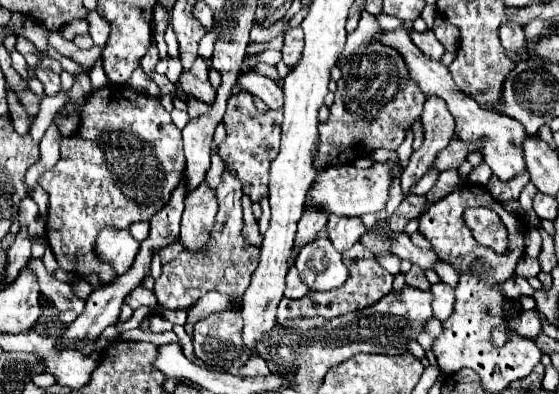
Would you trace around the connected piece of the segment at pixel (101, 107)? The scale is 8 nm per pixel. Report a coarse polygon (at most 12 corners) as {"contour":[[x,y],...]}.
{"contour":[[106,85],[38,183],[58,267],[116,273],[96,231],[148,221],[184,171],[162,103]]}

